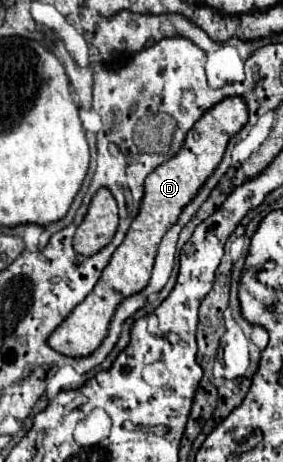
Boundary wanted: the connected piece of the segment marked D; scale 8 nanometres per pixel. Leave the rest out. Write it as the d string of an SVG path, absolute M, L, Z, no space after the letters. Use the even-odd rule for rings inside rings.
M228 96L222 102L214 104L210 110L202 114L202 118L192 126L186 134L182 148L164 164L156 166L144 180L144 198L140 200L140 210L132 220L122 244L112 254L110 262L102 270L100 280L94 290L64 318L64 322L50 334L48 346L64 356L88 356L98 348L98 344L106 336L106 328L118 308L118 304L130 296L140 292L152 274L154 256L158 244L166 230L178 220L182 208L196 196L200 186L208 180L208 176L220 164L228 140L240 132L240 128L248 122L248 106L242 96Z

